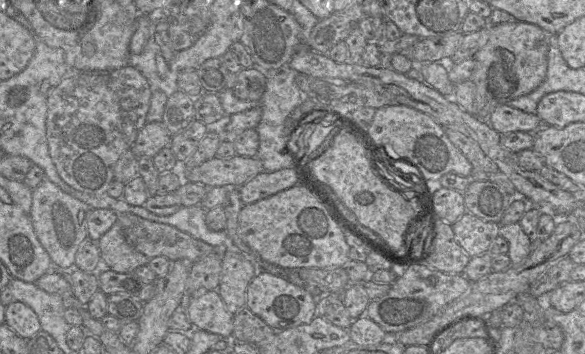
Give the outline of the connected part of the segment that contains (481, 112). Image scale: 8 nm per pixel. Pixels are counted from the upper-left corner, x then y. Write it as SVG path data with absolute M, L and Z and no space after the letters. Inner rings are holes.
M518 20L493 25L487 43L472 57L476 62L471 77L476 86L476 117L488 121L497 106L537 89L546 77L548 50L549 34L538 25Z

